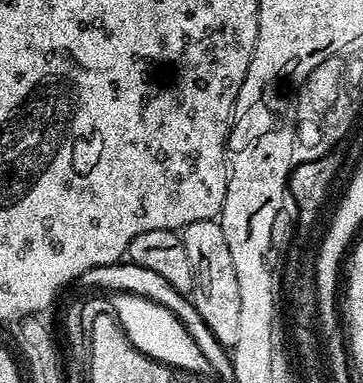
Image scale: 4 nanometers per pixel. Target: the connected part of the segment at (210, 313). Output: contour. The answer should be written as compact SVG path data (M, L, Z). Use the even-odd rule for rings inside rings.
M209 218L208 220L196 220L188 224L180 232L182 243L188 252L188 264L192 264L192 280L194 288L192 291L192 301L204 323L212 330L212 335L223 344L229 343L232 336L238 330L240 313L240 287L236 280L236 268L232 264L232 256L228 252L228 244L224 240L221 221Z

